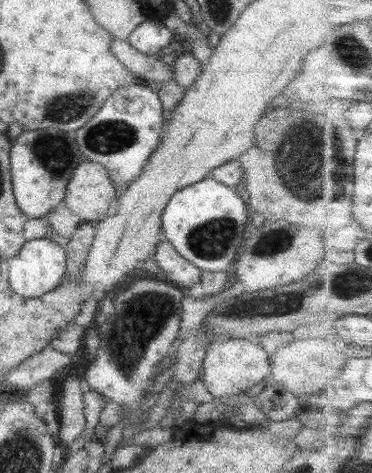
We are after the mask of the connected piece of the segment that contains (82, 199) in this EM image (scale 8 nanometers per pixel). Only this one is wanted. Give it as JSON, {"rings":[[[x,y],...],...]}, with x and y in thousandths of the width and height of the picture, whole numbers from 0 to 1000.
{"rings":[[[223,336],[202,357],[202,366],[180,393],[172,431],[223,469],[263,469],[290,457],[293,431],[312,419],[315,402],[317,393],[306,393],[306,383],[272,347]]]}

